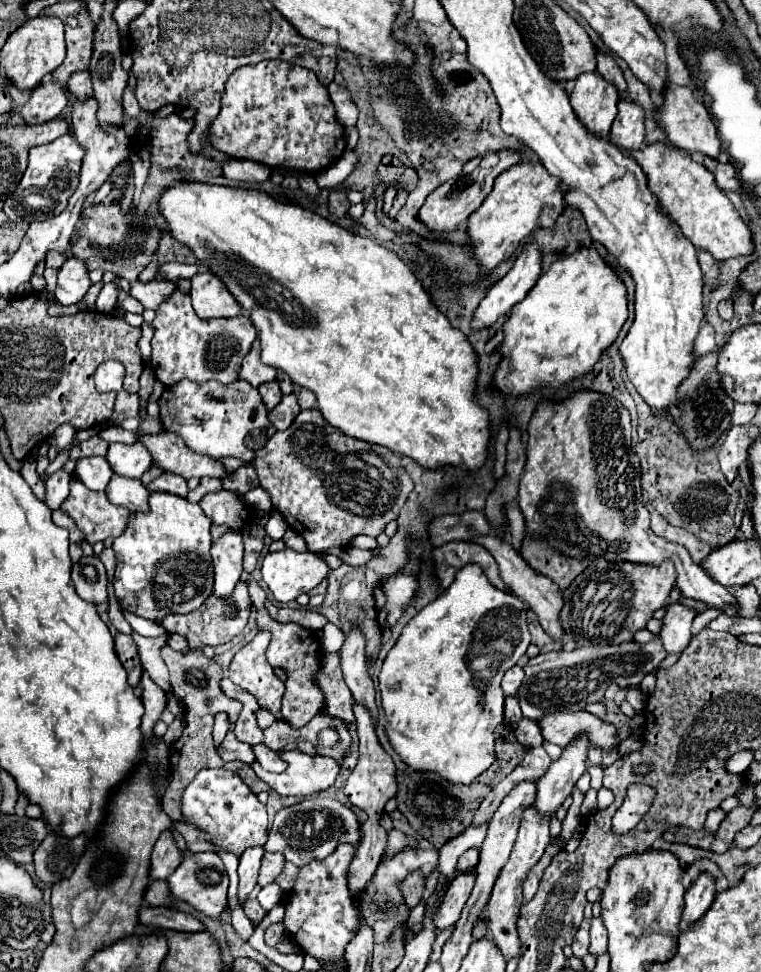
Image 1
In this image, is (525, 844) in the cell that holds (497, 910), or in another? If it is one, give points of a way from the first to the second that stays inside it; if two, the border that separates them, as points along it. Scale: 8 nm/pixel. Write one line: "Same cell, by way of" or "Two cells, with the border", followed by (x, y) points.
Same cell, by way of (520, 869)

